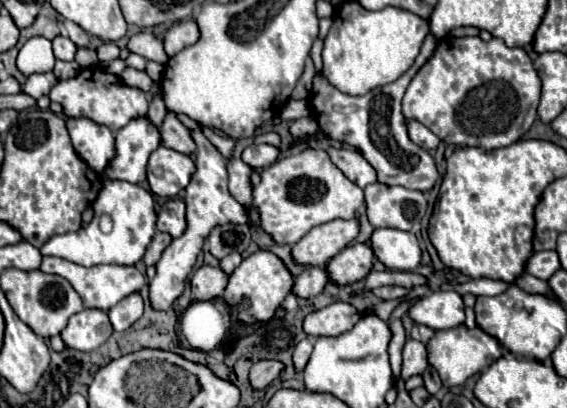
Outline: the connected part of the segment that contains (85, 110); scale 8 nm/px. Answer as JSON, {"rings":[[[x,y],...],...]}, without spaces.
{"rings":[[[89,68],[89,70],[81,70],[75,78],[69,80],[61,80],[53,86],[53,90],[49,92],[49,98],[53,102],[59,102],[63,106],[63,114],[67,118],[91,118],[97,124],[107,126],[111,132],[121,130],[125,124],[129,124],[129,120],[135,120],[137,116],[147,116],[147,98],[145,92],[139,88],[129,88],[125,84],[119,82],[117,76],[107,74],[101,70],[101,78],[99,78],[99,68]]]}

